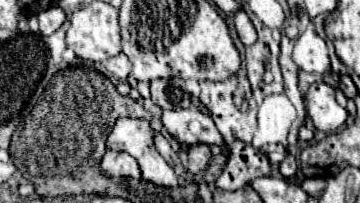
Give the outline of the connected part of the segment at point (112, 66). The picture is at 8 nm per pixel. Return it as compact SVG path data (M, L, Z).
M120 53L120 55L110 57L110 59L106 61L106 69L110 71L110 75L112 75L114 79L124 81L124 79L130 75L130 71L132 71L132 63L130 63L130 59L128 59L124 53Z

